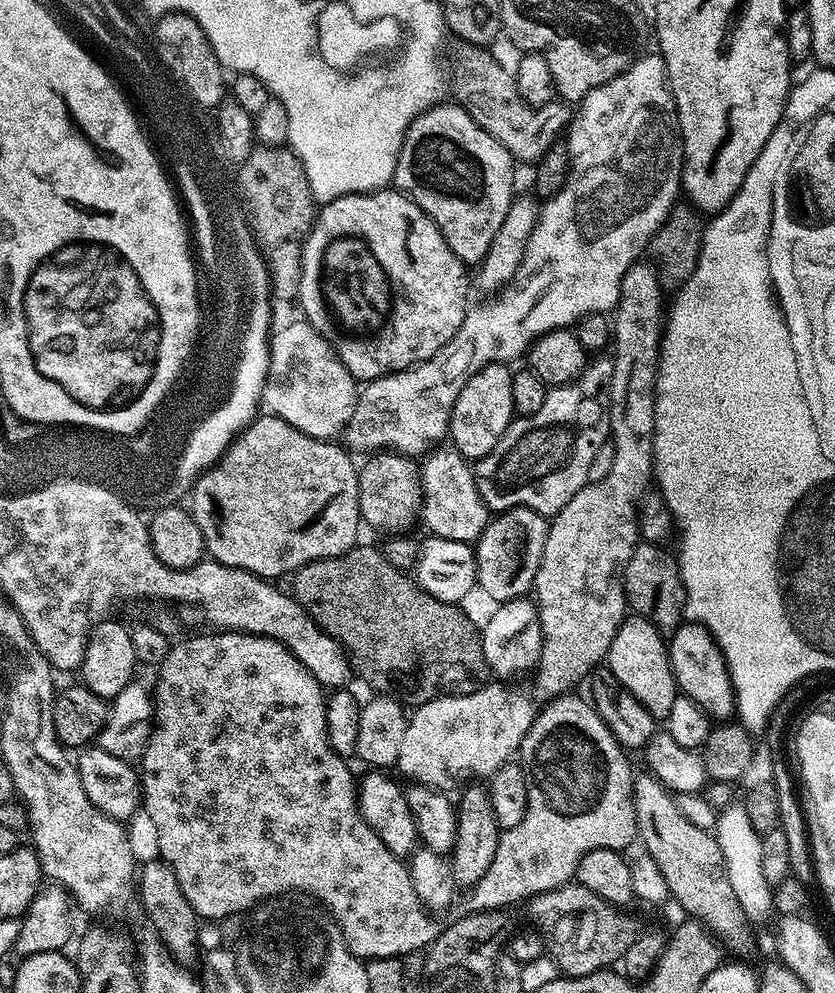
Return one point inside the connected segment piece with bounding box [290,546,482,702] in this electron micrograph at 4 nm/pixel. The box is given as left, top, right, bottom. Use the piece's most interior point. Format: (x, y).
(393, 632)

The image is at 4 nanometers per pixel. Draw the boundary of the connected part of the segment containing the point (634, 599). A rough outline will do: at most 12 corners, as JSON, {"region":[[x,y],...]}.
{"region":[[656,542],[622,564],[627,607],[656,628],[682,620],[680,565]]}

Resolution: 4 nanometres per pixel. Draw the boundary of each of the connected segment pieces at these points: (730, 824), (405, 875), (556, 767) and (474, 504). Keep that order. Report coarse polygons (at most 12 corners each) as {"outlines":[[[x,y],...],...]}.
{"outlines":[[[743,805],[718,815],[726,878],[749,923],[776,900],[762,872],[764,843]],[[269,636],[155,669],[138,760],[208,922],[292,894],[355,956],[442,929]],[[583,695],[520,740],[525,806],[461,895],[483,913],[637,839],[634,771]],[[455,449],[420,464],[431,535],[471,543],[486,506]]]}

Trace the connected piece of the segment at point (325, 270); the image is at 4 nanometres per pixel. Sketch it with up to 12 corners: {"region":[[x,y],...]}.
{"region":[[399,190],[303,237],[298,305],[357,381],[465,311],[466,265]]}

